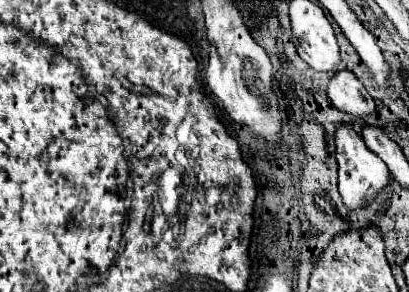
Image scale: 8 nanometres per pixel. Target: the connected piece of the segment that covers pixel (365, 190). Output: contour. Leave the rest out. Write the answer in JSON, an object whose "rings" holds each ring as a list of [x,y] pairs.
{"rings":[[[341,124],[335,132],[335,144],[337,144],[337,162],[339,162],[339,194],[349,210],[359,210],[377,200],[377,196],[385,194],[391,184],[391,174],[385,166],[385,162],[373,154],[363,138],[353,132],[349,126]]]}

